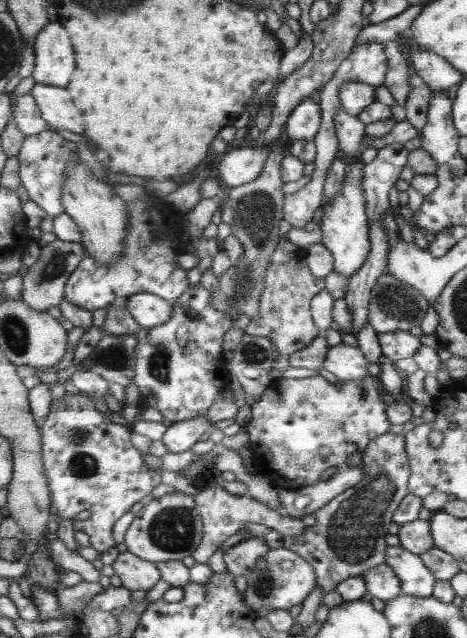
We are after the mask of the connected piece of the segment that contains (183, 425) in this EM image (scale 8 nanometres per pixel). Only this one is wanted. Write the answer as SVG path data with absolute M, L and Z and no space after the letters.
M200 415L196 419L174 422L163 439L170 452L186 453L190 451L206 433L214 430L214 423L208 415Z

